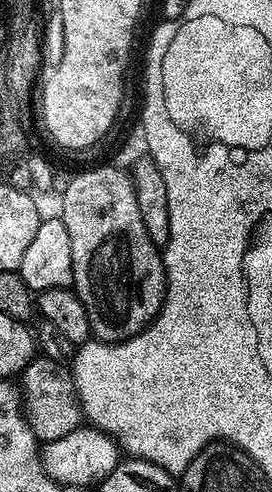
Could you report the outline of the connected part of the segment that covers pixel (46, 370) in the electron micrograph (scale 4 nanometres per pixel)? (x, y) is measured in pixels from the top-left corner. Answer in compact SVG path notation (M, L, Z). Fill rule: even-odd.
M40 354L21 373L21 410L40 444L57 441L65 433L73 433L81 425L79 398L75 395L75 379L70 366Z

